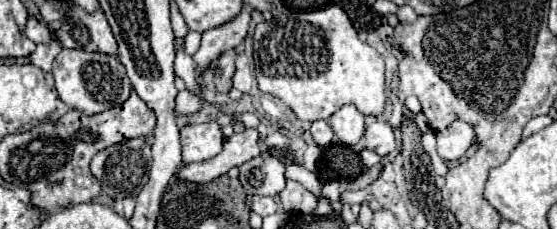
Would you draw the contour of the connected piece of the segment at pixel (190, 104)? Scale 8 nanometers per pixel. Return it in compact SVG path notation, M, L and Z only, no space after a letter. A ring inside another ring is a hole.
M187 89L185 91L181 91L179 95L177 95L177 99L175 99L175 113L195 113L197 109L199 109L199 105L201 105L201 99L199 97L195 97L193 93L189 93Z

